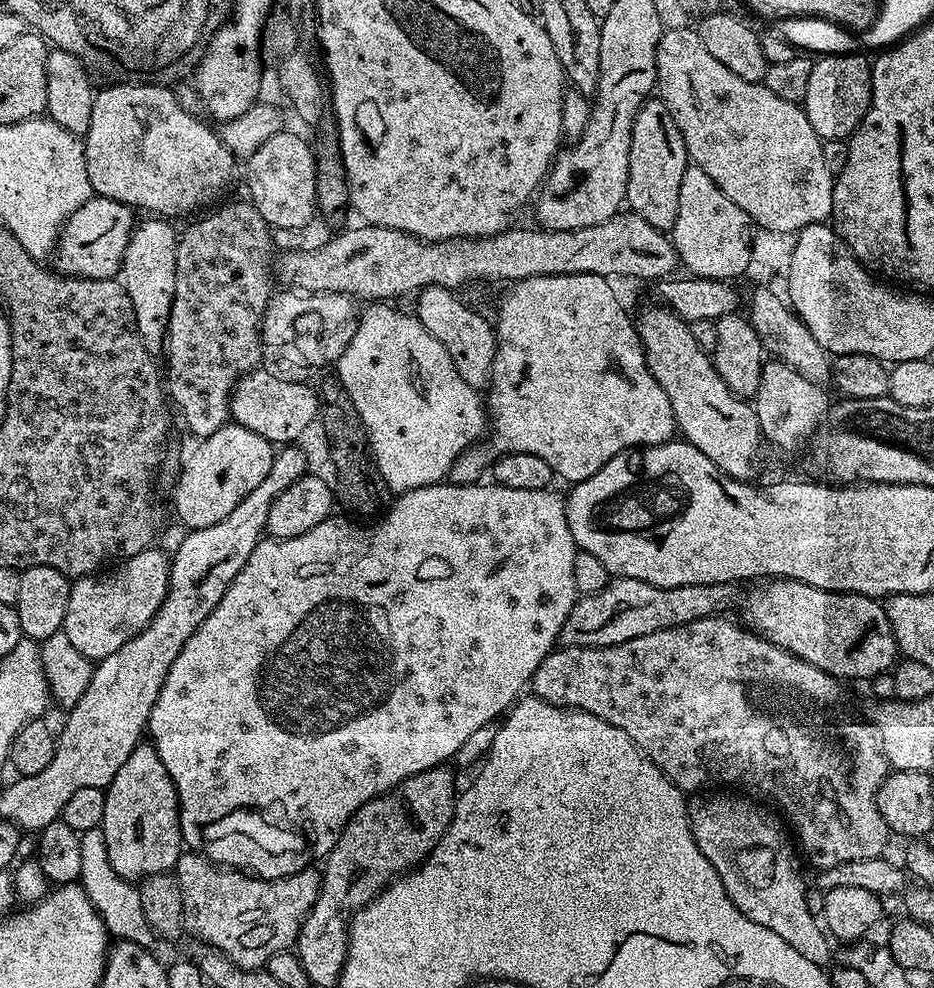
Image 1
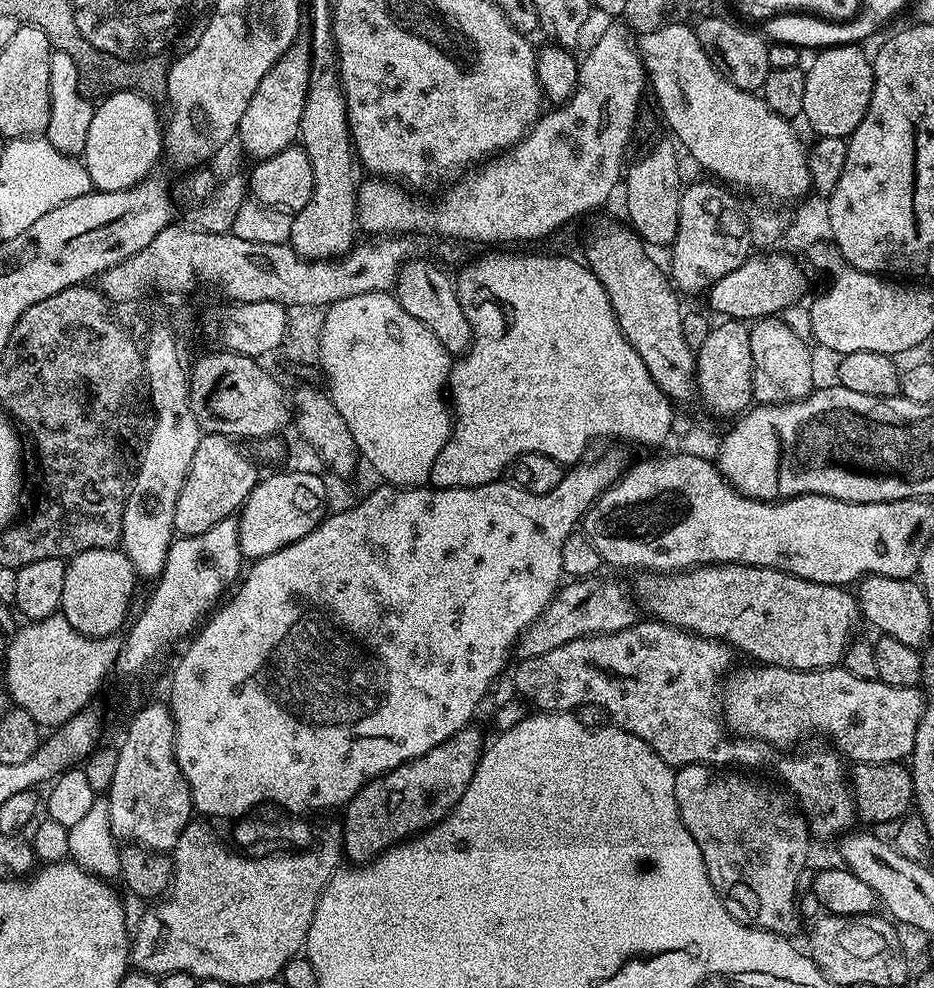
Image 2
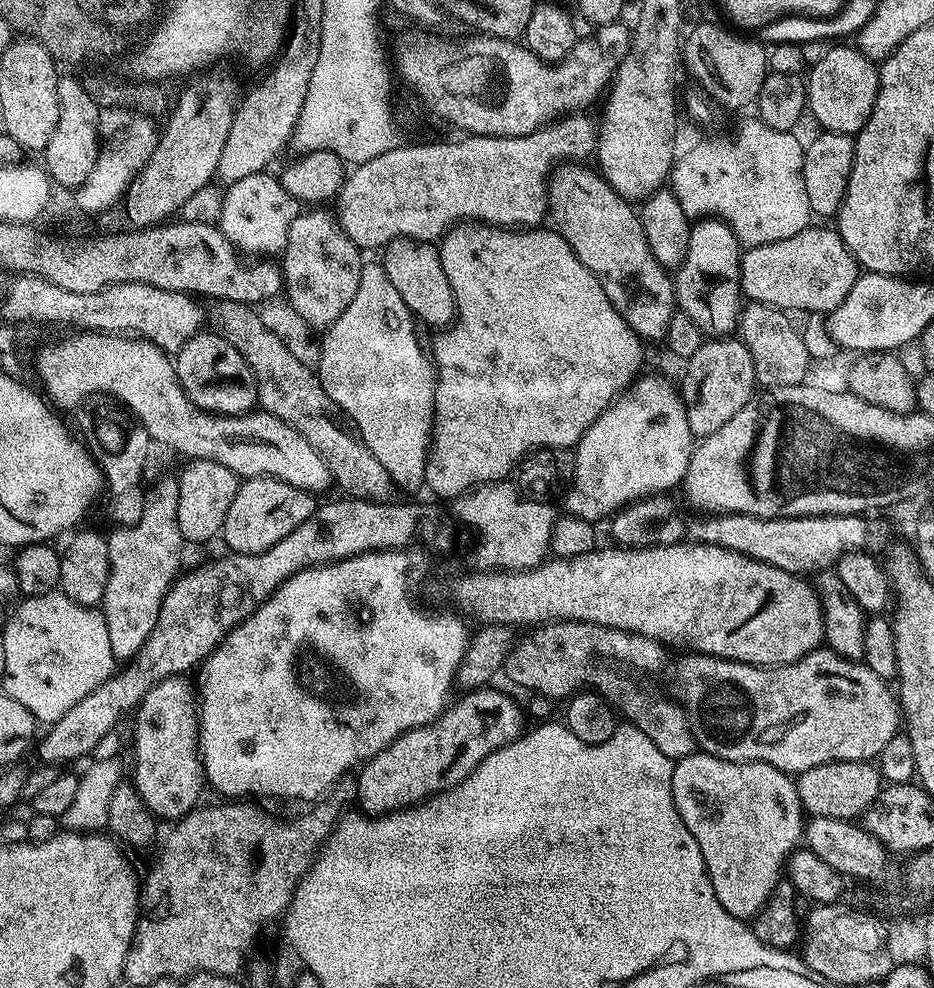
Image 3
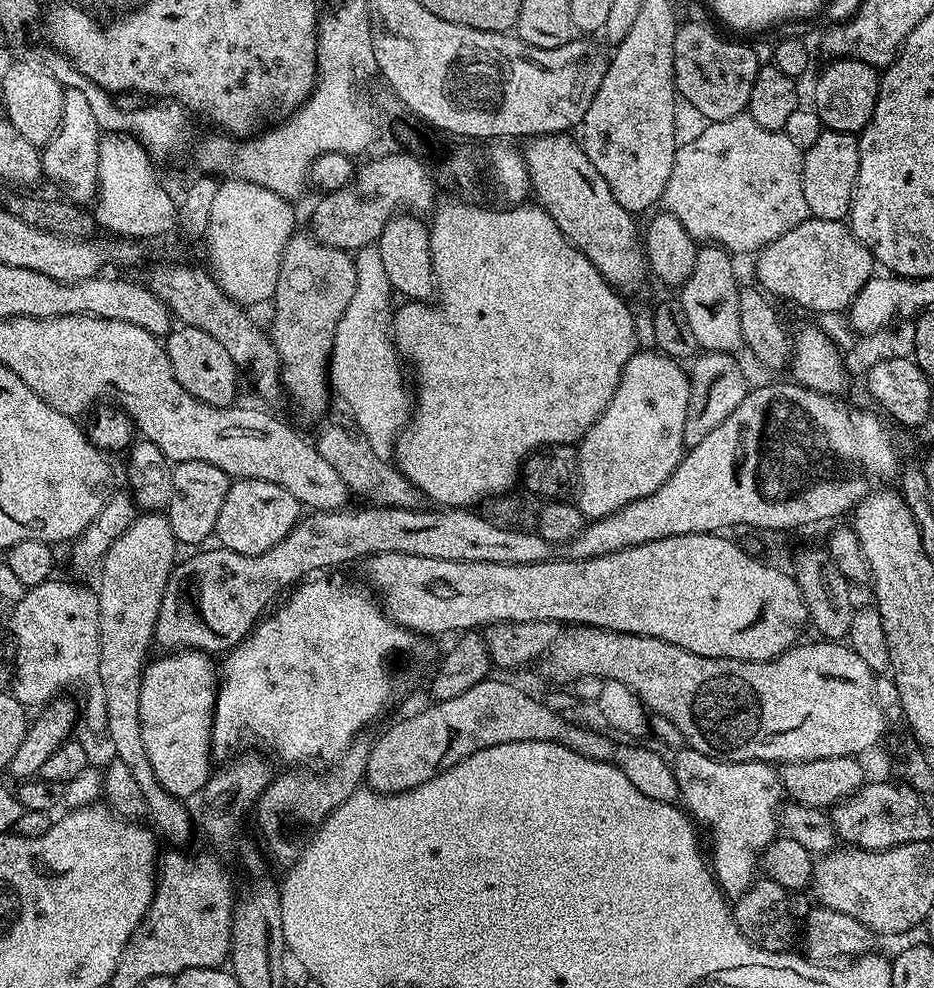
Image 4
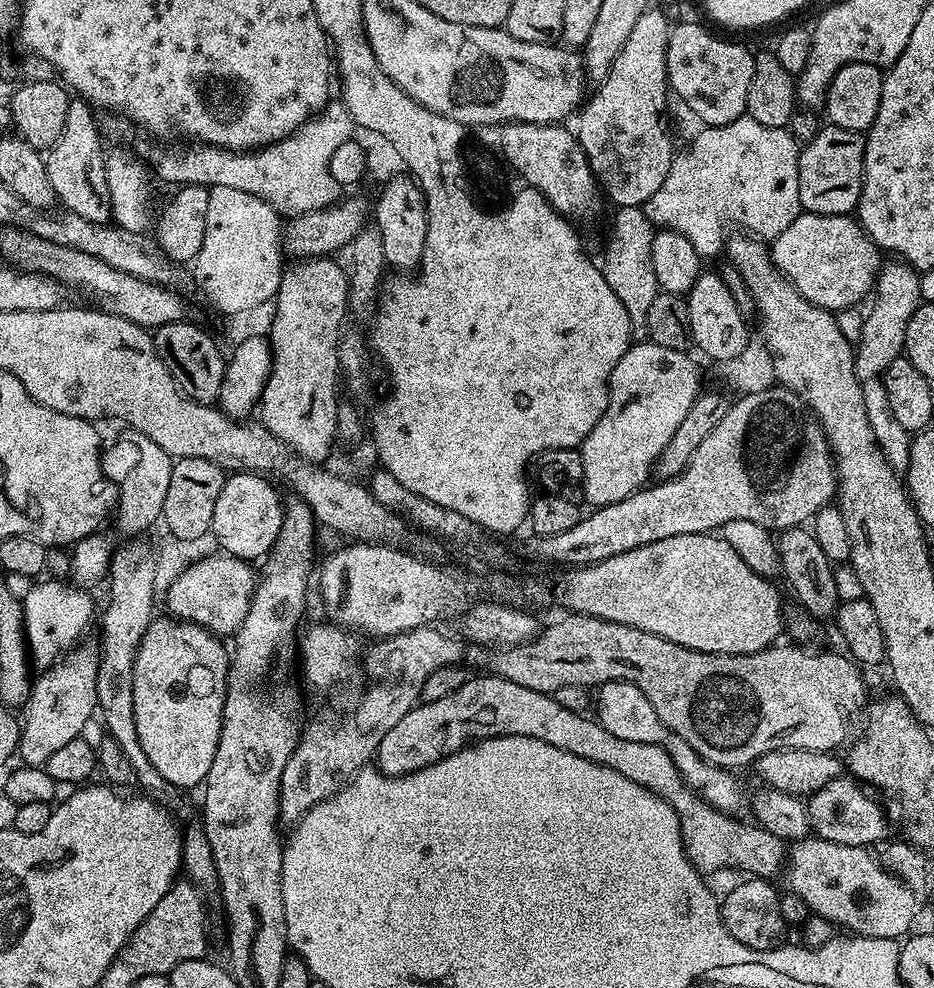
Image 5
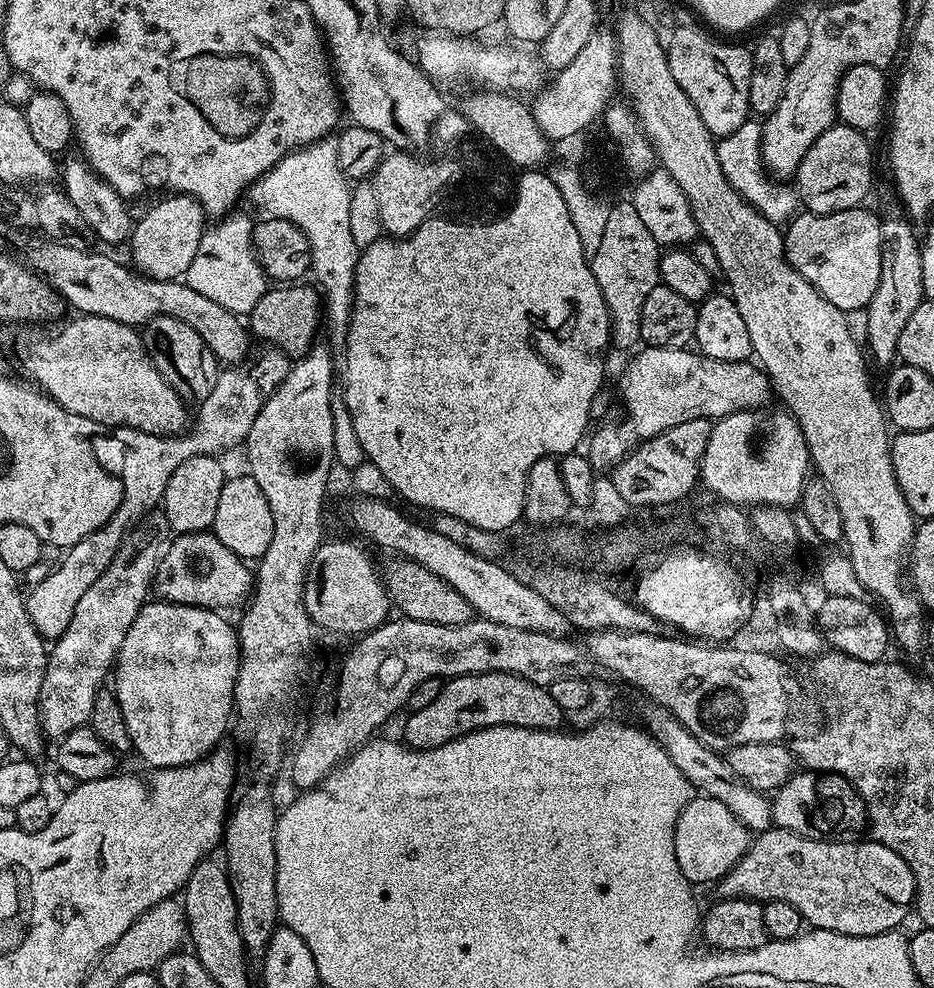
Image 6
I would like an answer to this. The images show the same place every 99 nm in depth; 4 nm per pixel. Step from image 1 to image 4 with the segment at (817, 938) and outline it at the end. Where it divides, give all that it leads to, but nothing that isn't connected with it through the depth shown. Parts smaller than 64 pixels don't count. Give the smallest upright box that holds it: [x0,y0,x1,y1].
[674,746,785,898]

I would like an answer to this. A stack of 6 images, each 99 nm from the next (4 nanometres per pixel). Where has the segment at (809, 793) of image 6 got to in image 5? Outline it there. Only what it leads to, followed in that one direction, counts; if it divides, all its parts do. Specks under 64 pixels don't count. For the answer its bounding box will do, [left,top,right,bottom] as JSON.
[806,774,885,848]

